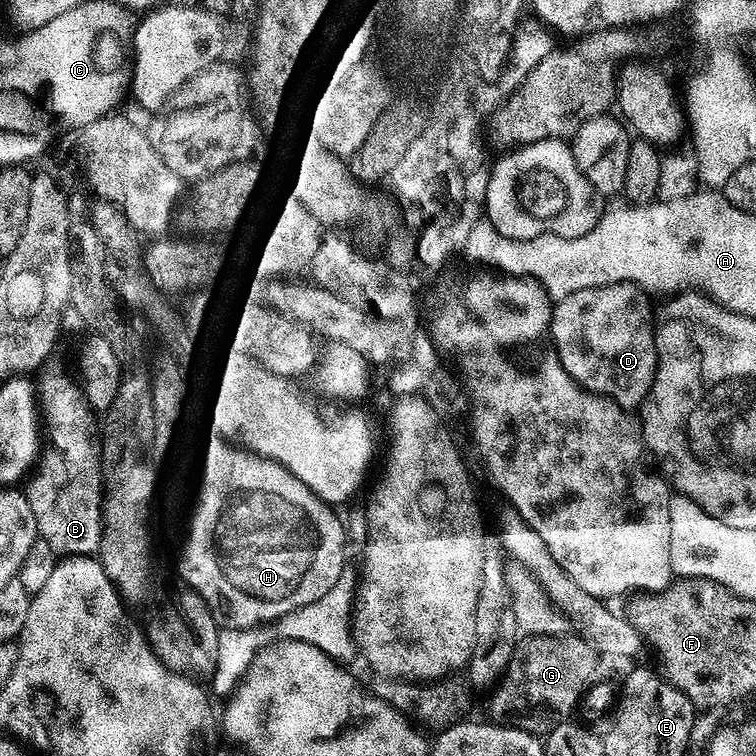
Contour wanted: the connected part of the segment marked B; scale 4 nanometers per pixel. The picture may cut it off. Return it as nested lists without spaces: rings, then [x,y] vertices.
[[[48,376],[44,381],[39,381],[38,398],[42,403],[42,412],[46,417],[46,424],[51,427],[52,442],[57,450],[51,452],[42,468],[40,478],[34,479],[26,495],[30,508],[35,514],[37,535],[49,543],[57,556],[87,557],[99,553],[105,538],[104,509],[105,485],[102,471],[102,458],[98,444],[92,440],[94,422],[93,409],[83,397],[81,389],[74,387],[62,376]]]

